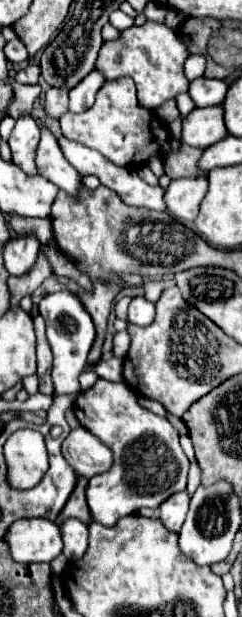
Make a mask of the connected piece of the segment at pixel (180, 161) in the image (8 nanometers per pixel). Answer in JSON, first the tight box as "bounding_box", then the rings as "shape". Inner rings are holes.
{"bounding_box":[61,77,205,179],"shape":[[[129,77],[117,79],[117,81],[105,81],[101,91],[97,93],[95,105],[89,111],[83,113],[65,113],[61,119],[61,133],[69,139],[69,141],[77,141],[89,149],[97,149],[101,155],[105,155],[111,163],[115,165],[139,165],[145,163],[153,153],[161,155],[163,165],[165,165],[165,173],[171,179],[177,177],[197,177],[197,175],[205,175],[203,171],[199,171],[197,161],[201,157],[201,149],[195,147],[187,147],[181,145],[179,153],[173,153],[169,149],[169,135],[167,129],[161,127],[161,123],[157,121],[157,117],[153,117],[153,111],[143,109],[137,103],[137,95],[135,95],[135,83]],[[153,129],[157,129],[159,141],[155,141],[153,137]]]}

